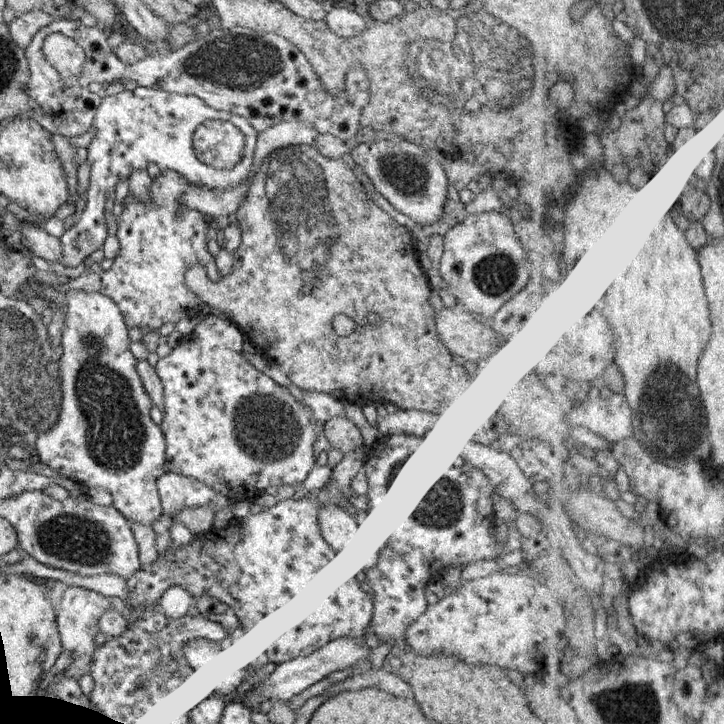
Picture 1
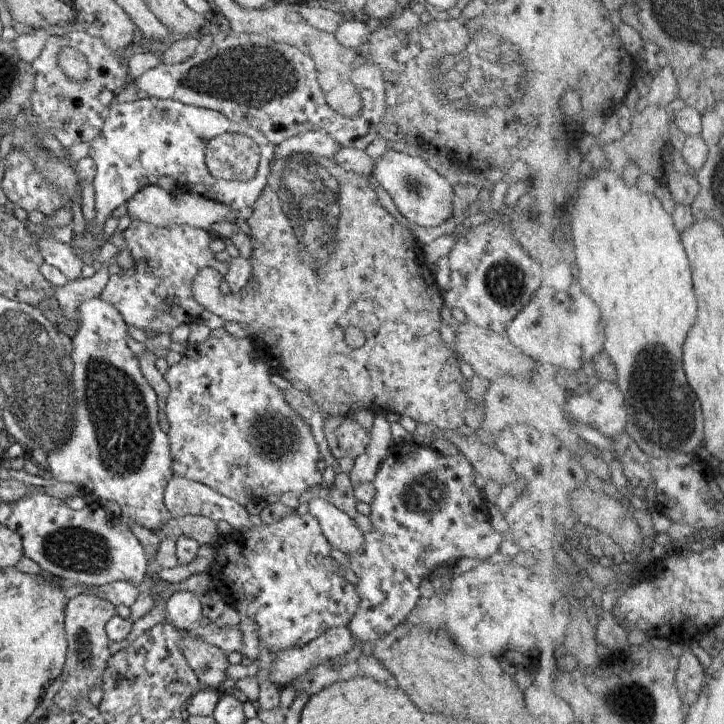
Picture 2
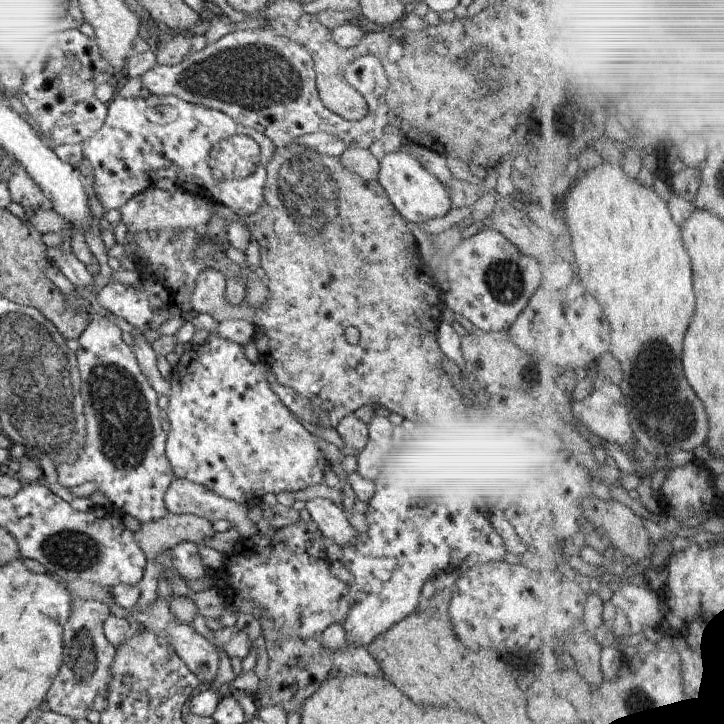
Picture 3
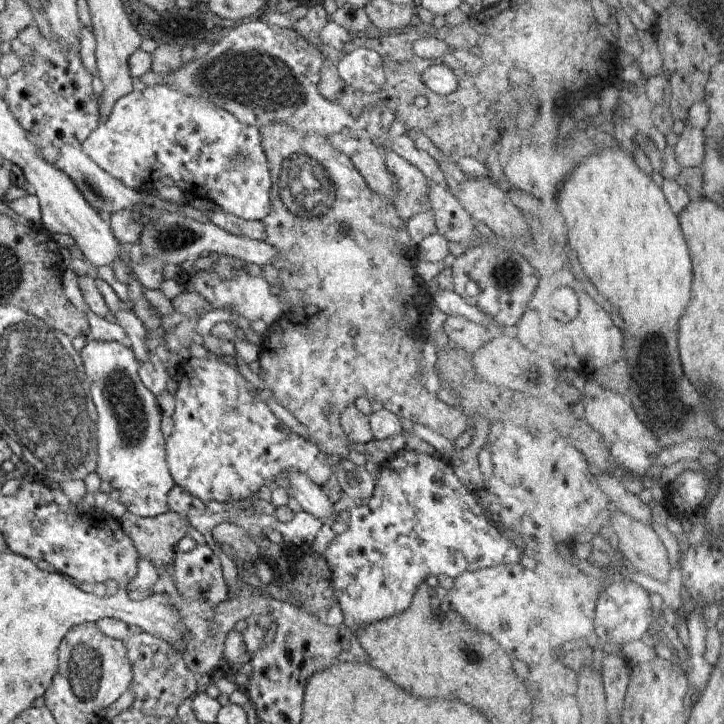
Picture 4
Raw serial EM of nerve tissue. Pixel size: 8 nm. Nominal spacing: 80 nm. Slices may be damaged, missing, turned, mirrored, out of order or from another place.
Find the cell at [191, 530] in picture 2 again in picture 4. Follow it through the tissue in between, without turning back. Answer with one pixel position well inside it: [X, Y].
[157, 538]

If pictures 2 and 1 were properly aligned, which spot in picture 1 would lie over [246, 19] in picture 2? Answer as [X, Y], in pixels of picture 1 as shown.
[235, 7]

